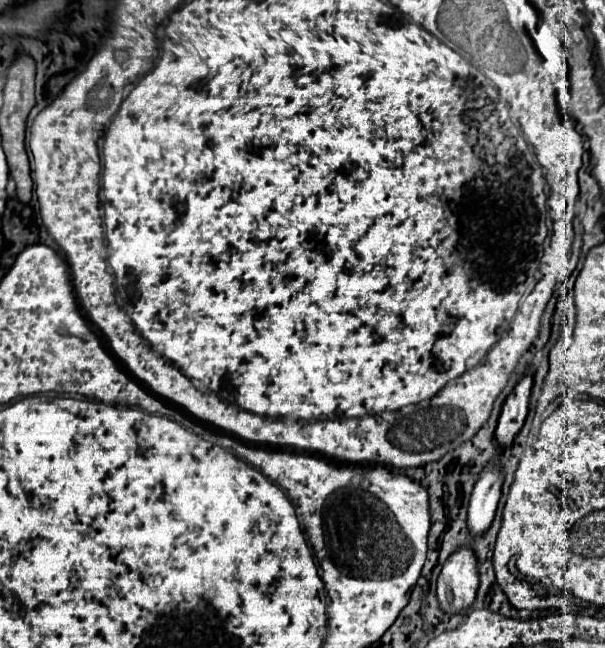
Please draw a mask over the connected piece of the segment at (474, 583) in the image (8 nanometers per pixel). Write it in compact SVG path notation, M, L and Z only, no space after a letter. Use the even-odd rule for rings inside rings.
M470 547L456 549L438 577L438 601L444 611L466 609L478 589L478 557Z

